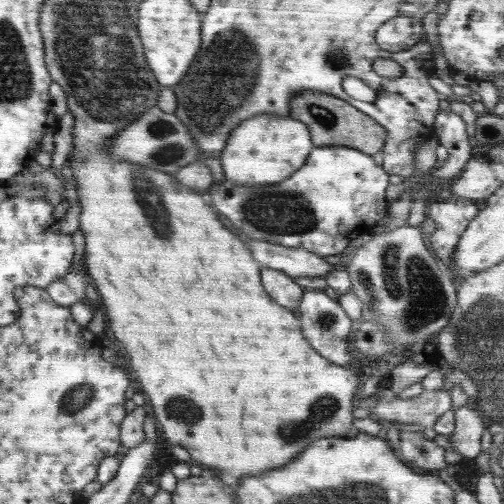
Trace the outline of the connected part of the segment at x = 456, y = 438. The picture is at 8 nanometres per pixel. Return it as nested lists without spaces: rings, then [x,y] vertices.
[[[470,406],[458,407],[454,432],[450,436],[453,449],[464,459],[476,458],[481,452],[481,437],[486,429],[482,422],[482,413]]]

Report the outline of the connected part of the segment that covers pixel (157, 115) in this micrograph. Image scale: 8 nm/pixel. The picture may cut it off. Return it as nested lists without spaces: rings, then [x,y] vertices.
[[[157,106],[138,116],[138,119],[126,125],[122,131],[110,139],[108,154],[112,160],[124,160],[138,167],[152,168],[164,174],[175,175],[180,168],[196,162],[200,158],[200,148],[196,148],[188,128],[176,114],[162,112]]]

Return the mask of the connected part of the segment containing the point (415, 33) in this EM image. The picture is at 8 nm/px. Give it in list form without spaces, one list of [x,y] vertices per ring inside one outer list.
[[[398,15],[381,26],[375,40],[382,50],[402,52],[426,44],[427,33],[420,19]]]

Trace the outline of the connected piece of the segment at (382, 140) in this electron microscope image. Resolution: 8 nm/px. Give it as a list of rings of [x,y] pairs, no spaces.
[[[298,92],[300,96],[292,98],[289,117],[300,120],[302,124],[308,124],[312,128],[311,140],[315,146],[346,146],[356,148],[360,152],[368,153],[370,156],[382,151],[387,140],[387,129],[378,121],[360,112],[355,105],[340,97],[326,94],[326,92]]]

